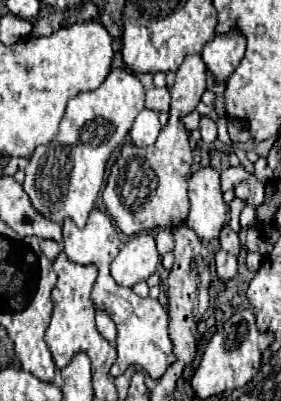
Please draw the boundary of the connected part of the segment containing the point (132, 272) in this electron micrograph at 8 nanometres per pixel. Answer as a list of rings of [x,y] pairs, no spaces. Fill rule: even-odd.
[[[152,234],[134,236],[112,260],[110,272],[120,286],[132,288],[136,282],[148,280],[160,264],[160,254]]]

